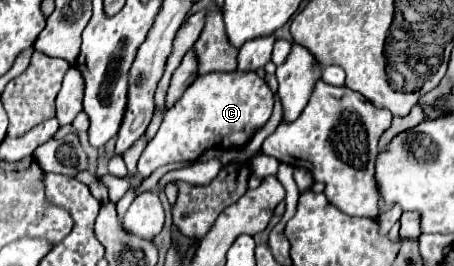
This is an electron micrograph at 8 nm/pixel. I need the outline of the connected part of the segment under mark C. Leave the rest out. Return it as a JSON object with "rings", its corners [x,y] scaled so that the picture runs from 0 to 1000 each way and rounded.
{"rings":[[[564,271],[460,274],[438,286],[403,361],[359,429],[341,519],[319,549],[302,639],[311,669],[333,662],[350,624],[421,609],[456,556],[531,556],[593,451],[604,357]]]}

